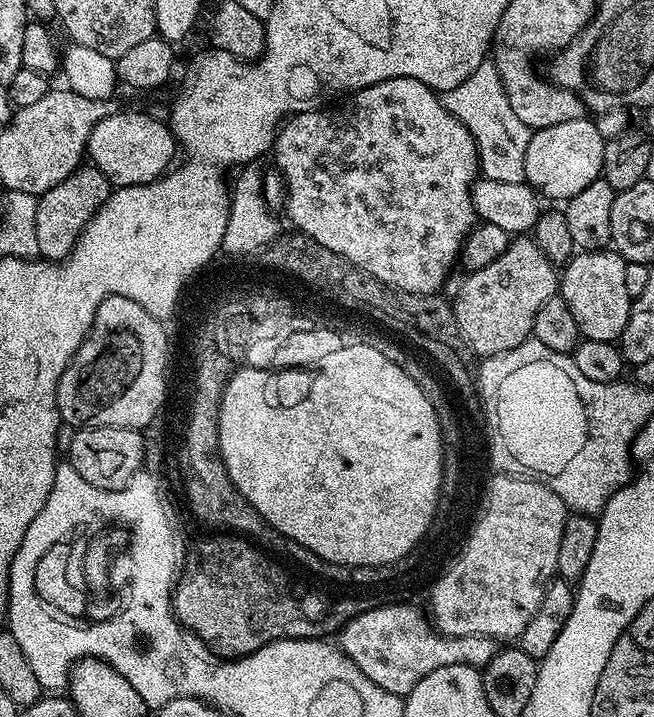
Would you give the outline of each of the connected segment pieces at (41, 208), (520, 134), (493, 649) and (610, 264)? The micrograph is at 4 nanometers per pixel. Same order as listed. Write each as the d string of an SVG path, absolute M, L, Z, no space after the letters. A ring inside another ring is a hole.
M81 166L66 178L62 178L58 186L46 190L46 194L39 196L35 223L39 255L53 262L65 260L74 250L84 228L92 221L98 209L107 202L112 191L112 185L97 168Z
M486 62L466 78L454 90L443 93L446 110L454 114L470 130L476 143L476 154L480 158L479 175L485 180L502 182L503 180L523 181L526 148L530 143L530 129L526 122L518 119L510 106L510 98L506 98L506 90L502 86L502 78L498 74L495 63Z
M412 602L382 605L360 612L340 629L338 647L370 682L401 698L412 692L426 674L442 670L442 666L470 664L483 669L496 656L498 644L491 636L445 636L425 616Z
M615 250L577 251L558 276L558 295L570 306L581 337L586 340L619 341L632 313L634 297L626 294L626 261Z

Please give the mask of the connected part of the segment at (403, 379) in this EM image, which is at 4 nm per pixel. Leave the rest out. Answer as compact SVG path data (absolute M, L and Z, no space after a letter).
M354 346L348 348L348 352L330 354L328 360L323 360L321 368L314 366L312 370L284 368L272 371L269 368L237 367L231 373L221 395L217 414L217 444L226 474L267 527L272 532L281 532L285 541L304 546L318 558L330 563L354 567L393 565L427 537L437 519L436 508L440 502L443 452L440 451L440 440L436 440L436 420L432 420L432 408L428 408L430 399L424 400L424 394L416 392L417 385L412 384L412 380L408 380L408 376L404 376L400 368L392 368L392 364L389 360L384 360L380 352L372 352L372 348L367 346Z

